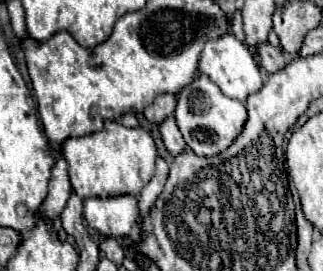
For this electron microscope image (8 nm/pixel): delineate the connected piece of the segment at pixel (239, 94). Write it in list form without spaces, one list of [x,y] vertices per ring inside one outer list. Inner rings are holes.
[[[226,33],[222,37],[206,41],[206,45],[200,53],[198,73],[210,77],[210,81],[214,81],[224,95],[228,95],[232,99],[238,99],[242,103],[246,101],[246,97],[250,93],[256,93],[262,87],[262,75],[260,75],[254,59],[252,59],[252,55],[232,33]]]

